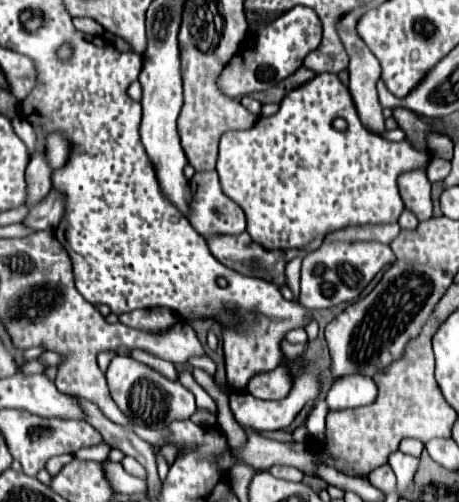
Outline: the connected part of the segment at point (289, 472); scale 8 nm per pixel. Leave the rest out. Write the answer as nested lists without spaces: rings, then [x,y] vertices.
[[[274,465],[268,469],[274,477],[278,479],[286,479],[286,481],[302,481],[304,479],[304,473],[300,469],[294,469],[294,467],[288,467],[288,465]]]

